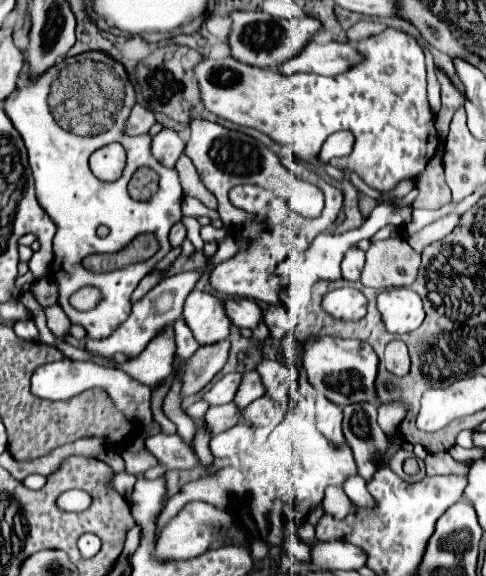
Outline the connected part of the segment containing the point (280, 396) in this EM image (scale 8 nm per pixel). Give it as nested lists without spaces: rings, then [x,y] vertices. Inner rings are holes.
[[[263,360],[259,362],[257,372],[261,376],[265,396],[269,396],[277,404],[285,404],[289,400],[289,390],[297,388],[299,372],[295,366],[287,366],[273,360]]]

